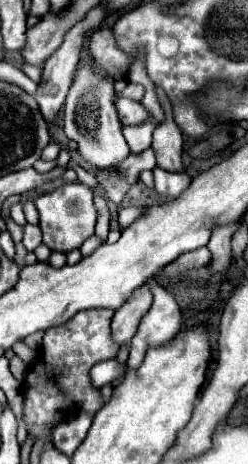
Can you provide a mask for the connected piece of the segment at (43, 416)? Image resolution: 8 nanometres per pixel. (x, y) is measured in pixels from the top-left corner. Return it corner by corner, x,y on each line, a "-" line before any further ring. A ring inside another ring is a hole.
111,308
81,310
71,320
67,320
67,324
49,328
45,332
41,358
29,368
23,392
23,422
27,426
27,434
33,436
33,440
43,440
45,448
51,446
51,432
55,430
55,426
71,410
83,410
89,416
95,416
103,406
103,396
99,388
91,384
89,370
97,362
117,358
119,344
115,344
109,330
111,316

